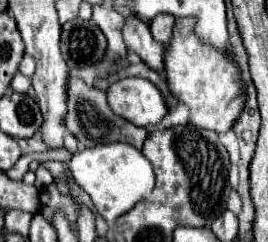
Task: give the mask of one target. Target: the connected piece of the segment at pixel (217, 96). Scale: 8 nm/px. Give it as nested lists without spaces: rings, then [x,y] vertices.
[[[175,19],[173,27],[173,39],[165,47],[163,55],[165,73],[167,73],[167,85],[171,95],[185,103],[189,107],[189,123],[201,129],[211,129],[217,133],[229,131],[237,119],[237,111],[241,111],[241,79],[237,79],[237,63],[233,63],[233,55],[221,55],[219,51],[213,51],[213,47],[201,47],[197,43],[197,35],[193,35],[193,19]]]

